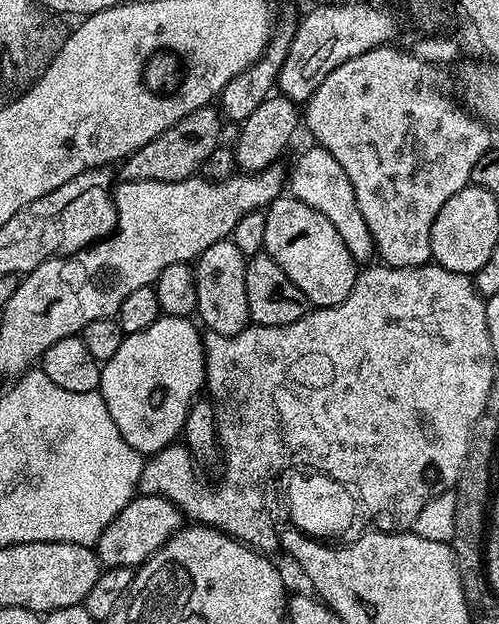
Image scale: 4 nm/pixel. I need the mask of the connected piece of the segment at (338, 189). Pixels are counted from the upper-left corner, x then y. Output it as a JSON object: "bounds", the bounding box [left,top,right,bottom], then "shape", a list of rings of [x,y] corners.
{"bounds":[289,145,376,265],"shape":[[[311,145],[311,148],[296,161],[295,168],[289,171],[289,191],[294,198],[309,205],[309,209],[317,209],[317,213],[333,221],[333,229],[341,233],[341,241],[345,241],[345,249],[349,249],[356,264],[367,265],[376,258],[375,242],[370,235],[369,226],[361,215],[349,177],[341,165],[337,165],[337,157],[333,157],[324,147]]]}

